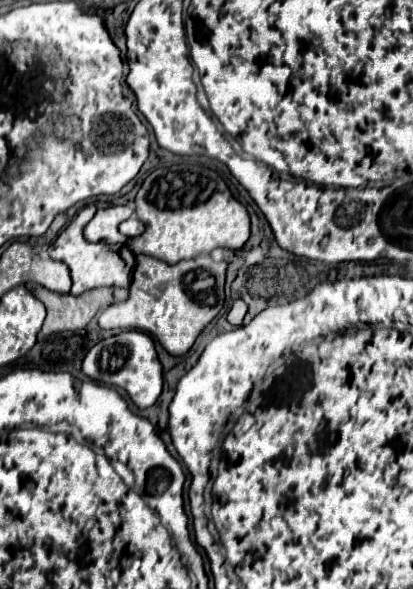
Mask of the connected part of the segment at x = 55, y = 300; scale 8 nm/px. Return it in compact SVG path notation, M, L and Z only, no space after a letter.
M36 284L32 286L32 294L48 310L48 316L40 330L42 336L50 336L54 332L64 332L64 330L80 330L94 318L94 314L102 306L110 306L116 302L114 288L96 288L80 296L72 296L72 294L52 292Z

